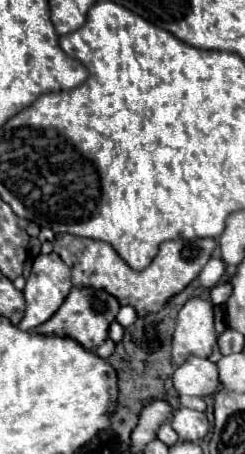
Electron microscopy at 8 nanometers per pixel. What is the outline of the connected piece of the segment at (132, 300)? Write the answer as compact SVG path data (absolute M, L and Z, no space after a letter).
M57 234L53 240L53 250L71 268L75 286L103 288L109 294L113 294L121 302L121 306L125 306L125 304L133 306L139 316L145 316L149 312L159 312L159 308L163 308L163 304L167 304L167 300L171 300L171 296L179 294L183 288L187 288L199 276L201 268L209 262L215 246L217 246L217 242L213 238L163 242L155 260L145 270L137 272L107 242L71 236L71 234Z

